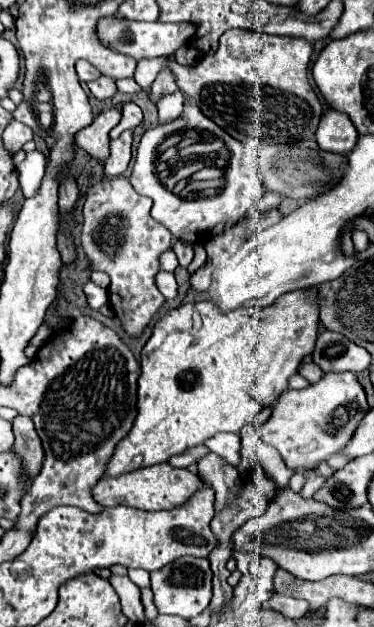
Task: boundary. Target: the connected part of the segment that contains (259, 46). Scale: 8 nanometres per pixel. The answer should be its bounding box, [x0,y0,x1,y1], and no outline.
[134,29,322,143]

